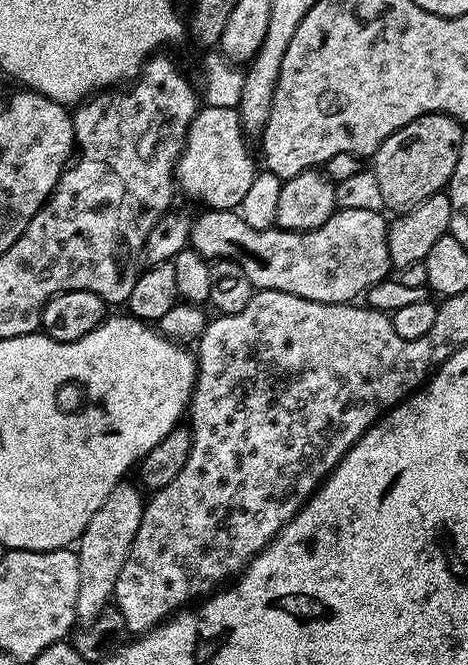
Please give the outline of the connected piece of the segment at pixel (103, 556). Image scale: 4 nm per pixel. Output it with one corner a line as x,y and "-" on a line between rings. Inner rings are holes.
121,482
114,486
114,490
110,490
106,502
98,506
94,518
86,522
86,530
80,535
78,547
75,549
78,558
76,618
84,626
100,617
105,608
113,603
118,574
122,574
122,566
126,566
134,534
138,534
138,526
142,526
146,496
135,483
128,483

